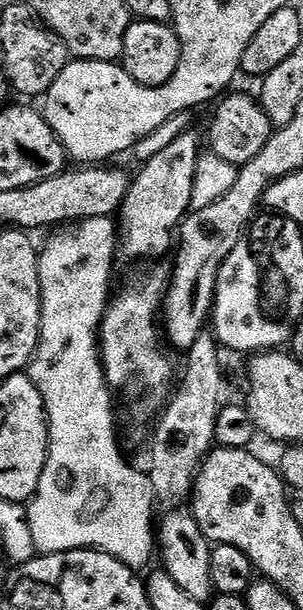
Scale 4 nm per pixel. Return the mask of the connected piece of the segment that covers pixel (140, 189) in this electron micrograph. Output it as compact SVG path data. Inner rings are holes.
M188 129L183 132L183 134L178 135L173 142L169 145L165 145L165 149L161 149L160 151L155 151L152 154L152 159L148 161L147 164L144 165L143 168L140 169L139 172L134 172L131 188L129 189L129 193L125 197L125 201L122 205L119 206L117 212L117 247L121 252L122 258L123 255L127 259L151 259L147 261L155 261L158 255L163 255L167 250L172 250L173 247L173 232L182 224L183 222L183 214L188 214L191 211L191 198L193 197L193 181L195 180L195 170L197 169L197 165L199 164L199 157L201 154L201 148L199 148L199 139L193 133L194 130Z

